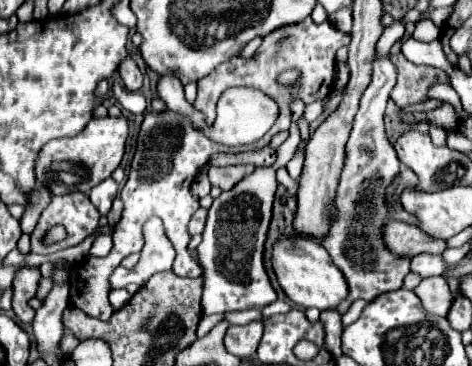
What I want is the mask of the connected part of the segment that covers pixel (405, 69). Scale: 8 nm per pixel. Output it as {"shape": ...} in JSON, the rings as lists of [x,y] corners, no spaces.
{"shape":[[[392,52],[390,62],[396,66],[398,72],[398,82],[392,90],[392,100],[398,108],[424,102],[430,84],[448,82],[448,76],[442,70],[436,70],[432,66],[414,66],[401,52]]]}

